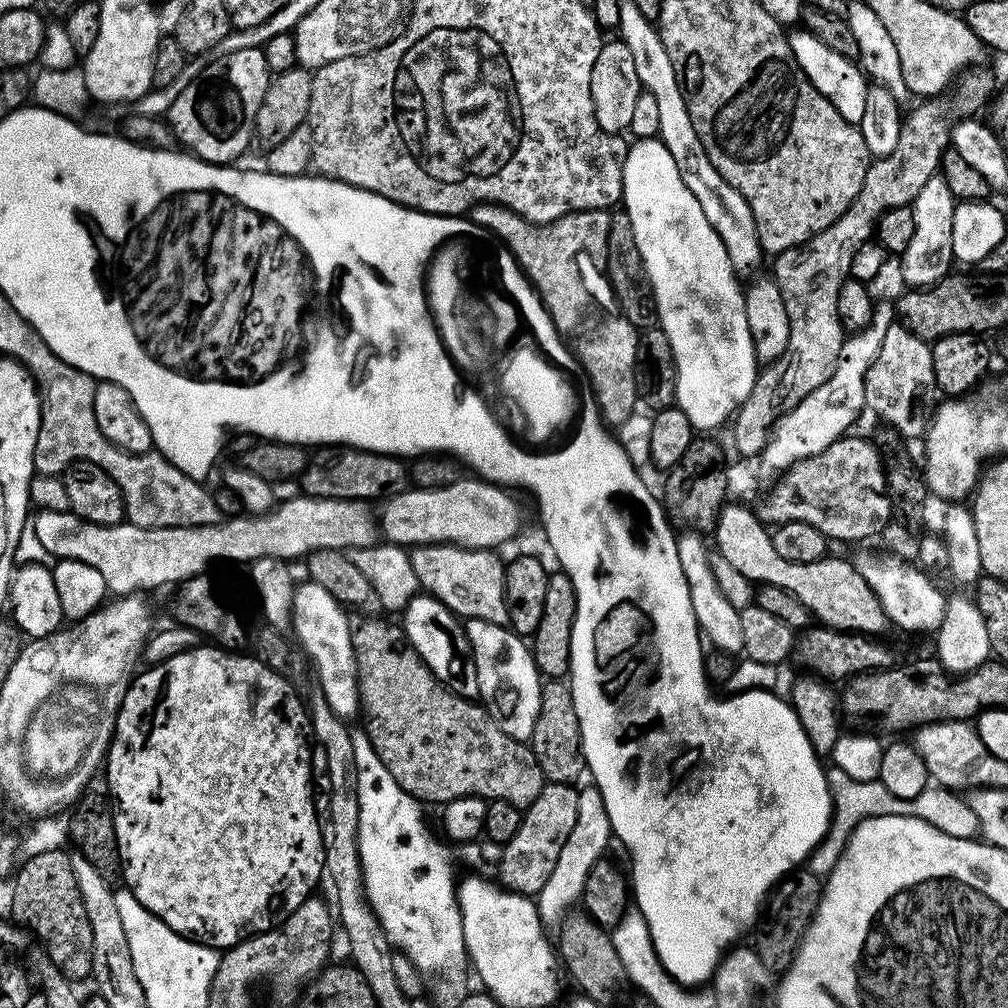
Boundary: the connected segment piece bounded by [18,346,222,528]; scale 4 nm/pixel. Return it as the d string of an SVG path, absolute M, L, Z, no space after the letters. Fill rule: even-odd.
M24 346L18 350L19 361L28 369L41 393L52 392L54 384L60 384L60 396L64 396L64 400L72 396L72 388L80 392L80 404L48 404L41 399L38 442L34 446L34 469L37 473L59 477L76 461L101 467L117 483L124 496L127 523L138 527L202 527L221 522L220 508L215 498L208 496L205 485L199 480L188 479L161 452L153 450L133 454L105 438L96 421L94 400L84 400L84 392L97 386L92 376L86 375L84 384L76 384L76 380L64 384L64 380L68 380L68 364L63 364L49 348L45 352L22 348ZM60 376L64 376L64 380L60 380Z

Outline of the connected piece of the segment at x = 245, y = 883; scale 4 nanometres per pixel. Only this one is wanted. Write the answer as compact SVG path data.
M199 645L160 664L151 665L128 685L127 694L120 704L120 713L116 716L116 731L112 733L112 744L106 757L107 795L114 805L112 821L114 834L118 838L122 880L128 883L125 884L127 891L134 894L146 911L152 912L179 936L187 936L208 948L227 950L241 940L273 927L281 917L294 911L315 893L312 891L316 883L320 876L322 880L325 875L324 834L321 817L316 817L316 804L312 801L312 752L308 749L306 704L300 701L301 693L286 682L286 678L274 674L274 670L265 668L263 662L251 655L242 656L243 653L209 645Z

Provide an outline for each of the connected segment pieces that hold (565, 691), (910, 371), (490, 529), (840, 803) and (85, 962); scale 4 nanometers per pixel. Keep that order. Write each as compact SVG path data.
M549 679L541 687L540 709L532 731L530 747L538 758L538 766L545 781L553 784L572 784L579 778L580 771L585 771L584 747L580 745L580 727L572 701L572 689L563 679Z
M892 322L886 330L886 335L882 341L882 346L875 356L875 360L865 374L865 407L872 410L887 427L892 427L903 438L918 439L925 433L928 427L928 409L926 404L930 394L935 393L932 348L907 328L907 325Z
M461 478L438 490L413 487L383 501L384 513L378 516L378 528L389 544L419 546L421 544L456 544L460 548L499 549L499 544L512 540L520 528L520 508L507 496L501 485L479 478Z
M834 766L827 769L828 789L832 795L832 822L830 831L816 851L810 857L811 871L817 876L824 878L831 872L836 864L836 859L842 854L844 843L850 838L850 834L855 830L856 825L862 823L867 816L909 816L910 818L922 818L930 826L950 834L954 838L963 840L973 839L977 835L978 825L974 810L970 810L967 799L959 796L955 791L939 786L929 786L909 800L900 800L886 786L882 786L879 780L870 782L858 782L850 778L850 774L845 774L843 770L838 770Z
M58 849L29 855L15 869L15 878L16 881L12 884L11 919L39 941L62 975L73 982L79 982L83 976L91 977L90 918L86 918L86 906L82 906L82 894L74 878L71 855Z

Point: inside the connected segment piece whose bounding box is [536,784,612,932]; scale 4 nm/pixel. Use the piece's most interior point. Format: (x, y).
(586, 843)

